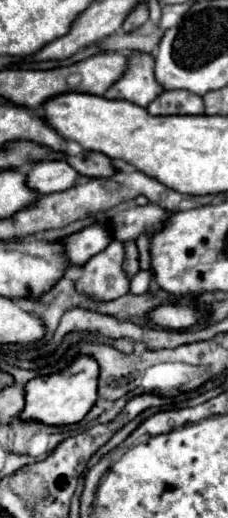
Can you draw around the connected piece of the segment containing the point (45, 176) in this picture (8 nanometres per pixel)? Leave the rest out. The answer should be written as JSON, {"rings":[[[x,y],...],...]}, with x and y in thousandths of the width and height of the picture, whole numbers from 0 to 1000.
{"rings":[[[285,309],[171,313],[127,328],[118,355],[171,375],[224,375],[224,371],[268,371],[268,367],[329,359],[346,344],[355,336],[320,328]]]}

